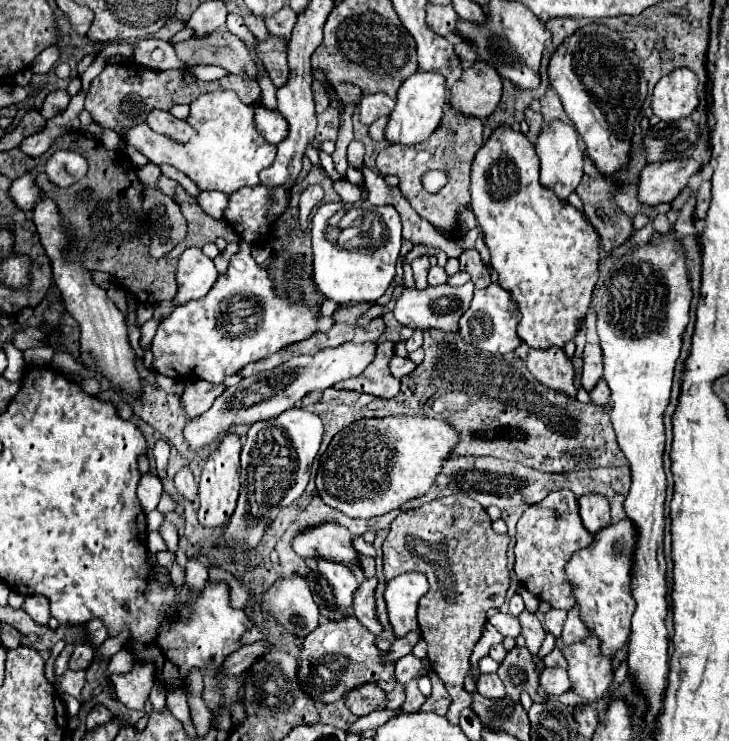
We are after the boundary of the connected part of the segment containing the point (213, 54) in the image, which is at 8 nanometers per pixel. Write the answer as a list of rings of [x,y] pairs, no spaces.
[[[230,31],[220,37],[212,33],[202,41],[180,41],[176,43],[176,55],[186,65],[218,65],[236,75],[256,77],[256,65],[252,63],[244,43]]]

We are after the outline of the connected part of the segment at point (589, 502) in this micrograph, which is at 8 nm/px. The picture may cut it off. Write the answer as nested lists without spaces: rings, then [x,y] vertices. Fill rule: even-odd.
[[[596,493],[582,495],[578,499],[578,507],[580,507],[582,523],[590,533],[596,533],[602,527],[610,525],[610,505],[604,499],[604,495],[596,495]]]

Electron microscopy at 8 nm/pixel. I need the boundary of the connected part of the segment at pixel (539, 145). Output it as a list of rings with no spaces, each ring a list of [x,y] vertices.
[[[554,121],[552,125],[544,125],[542,133],[536,139],[536,153],[540,157],[540,183],[556,193],[558,199],[566,201],[574,189],[582,181],[582,149],[578,141],[578,133],[572,125]]]

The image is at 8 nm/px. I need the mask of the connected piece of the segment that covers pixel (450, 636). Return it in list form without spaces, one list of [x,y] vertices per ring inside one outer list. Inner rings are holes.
[[[450,495],[430,501],[418,509],[402,511],[390,525],[390,533],[382,545],[384,551],[384,579],[390,581],[396,575],[408,571],[420,571],[426,575],[430,589],[420,599],[418,623],[422,631],[422,639],[428,643],[428,661],[434,673],[440,677],[448,695],[452,697],[452,705],[446,713],[446,719],[452,725],[458,725],[460,711],[470,707],[472,697],[464,691],[464,675],[468,671],[468,659],[472,655],[474,645],[482,637],[486,625],[486,613],[490,607],[500,607],[506,599],[506,591],[510,587],[510,575],[506,569],[506,547],[508,537],[496,535],[492,531],[492,521],[480,503],[470,499],[468,495]]]

